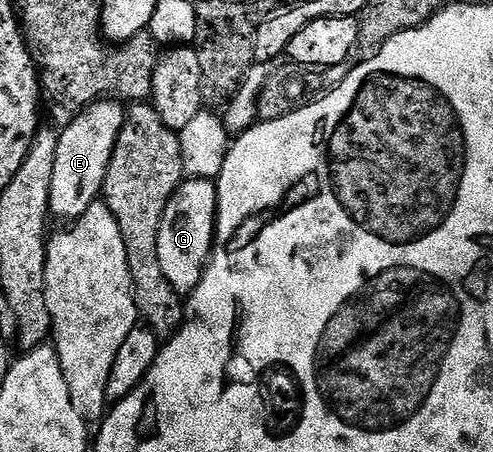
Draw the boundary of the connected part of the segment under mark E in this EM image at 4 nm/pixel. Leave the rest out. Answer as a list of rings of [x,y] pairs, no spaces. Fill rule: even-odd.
[[[100,99],[94,105],[79,110],[59,133],[57,164],[53,166],[53,183],[49,183],[50,216],[63,221],[59,223],[75,222],[100,200],[105,175],[109,171],[109,159],[113,155],[117,135],[121,135],[125,116],[124,106],[107,100],[111,99]]]

